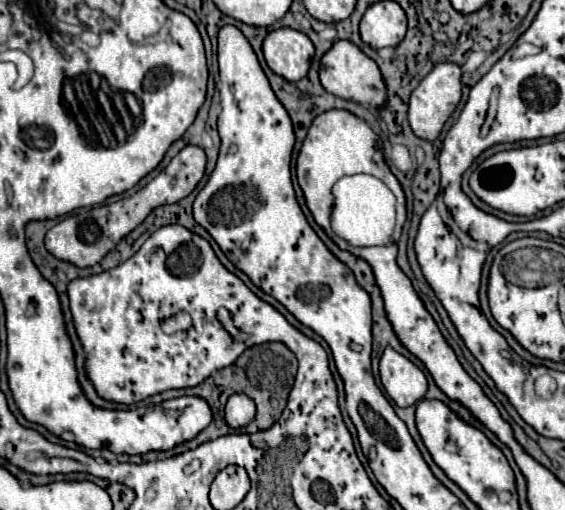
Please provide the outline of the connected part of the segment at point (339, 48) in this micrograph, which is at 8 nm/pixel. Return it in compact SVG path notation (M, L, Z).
M335 41L333 47L321 57L321 69L319 69L319 77L321 77L321 85L341 97L341 99L349 99L355 103L369 103L371 109L377 109L379 105L385 103L385 83L381 81L381 71L377 69L377 63L373 59L369 59L357 45L353 45L351 41Z

